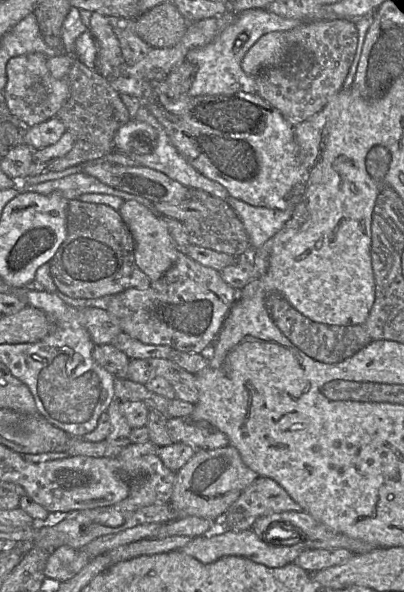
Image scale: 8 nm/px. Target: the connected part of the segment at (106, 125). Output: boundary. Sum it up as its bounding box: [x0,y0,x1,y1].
[47,56,131,172]

